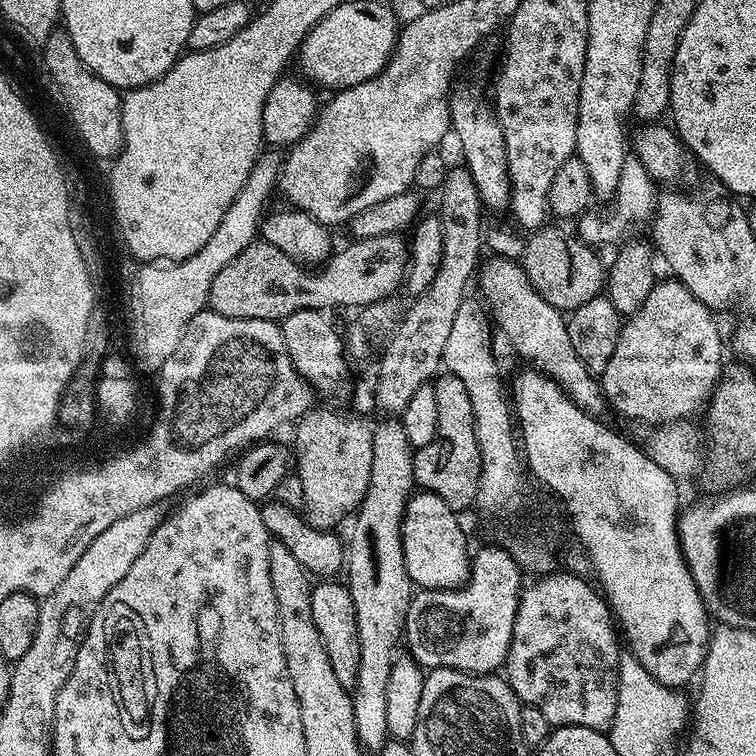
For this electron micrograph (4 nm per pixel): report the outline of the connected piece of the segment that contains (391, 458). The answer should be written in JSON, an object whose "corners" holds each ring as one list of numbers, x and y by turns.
{"corners":[[384,418,384,421,382,421,380,425,377,423,372,434,372,445,374,446,374,462,370,466,370,486,366,490,366,494,362,498,359,508,357,508,354,513,354,519,351,521,351,524,353,523,352,533,346,536,346,572,348,568,346,583,350,590,350,598,354,598,354,614,358,616,358,654,360,655,358,658,358,678,356,679,355,688,351,689,350,695,352,697,352,705,354,706,356,736,360,740,360,747,368,754,379,753,380,747,389,739,388,727,386,726,386,682,390,682,392,661,395,660,398,655,398,649,396,649,396,647,401,647,406,614,410,610,410,602,414,595,414,585,410,578,410,574,406,570,406,558,402,550,402,534,400,531,404,525,404,511,406,510,408,501,411,500,414,495,414,485,416,484,416,479,414,478,414,449,410,442,410,438,406,438,406,430,399,419]]}

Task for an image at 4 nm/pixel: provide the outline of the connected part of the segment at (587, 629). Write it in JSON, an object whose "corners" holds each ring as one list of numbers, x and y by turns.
{"corners":[[552,572,534,581,529,588,527,585,520,594,508,659,502,668,508,671,508,685,521,705,542,710,549,725,586,726,595,732,607,733,614,722,614,710,618,702,616,687,622,649,611,609,605,597,593,588,572,572]]}

